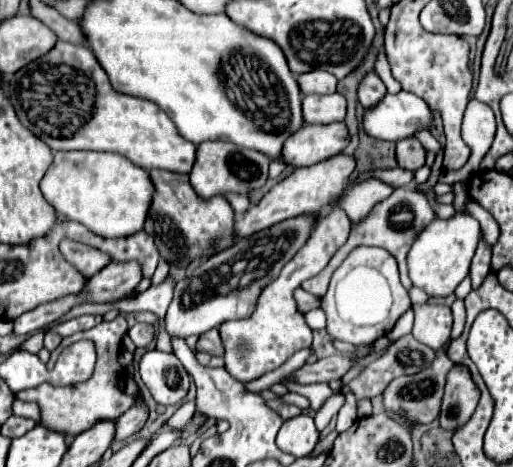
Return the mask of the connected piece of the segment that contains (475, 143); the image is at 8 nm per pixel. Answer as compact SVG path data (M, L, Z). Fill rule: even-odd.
M470 97L462 121L462 139L472 151L470 159L460 171L454 171L450 175L440 175L438 181L445 184L458 183L468 175L472 175L474 171L478 171L482 157L486 155L486 151L494 141L494 133L496 133L496 121L492 109L488 109L484 103Z

